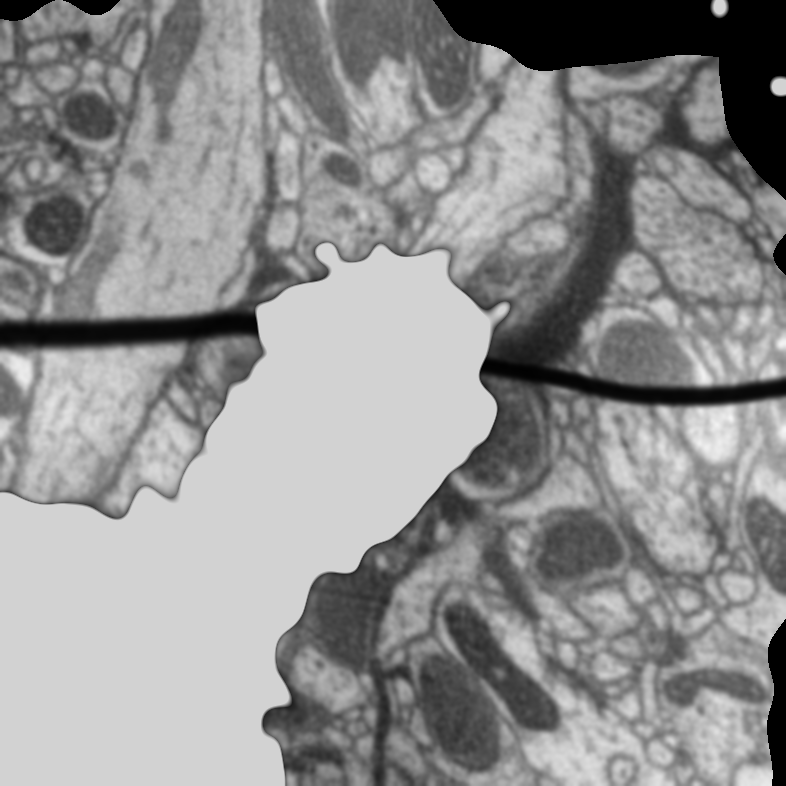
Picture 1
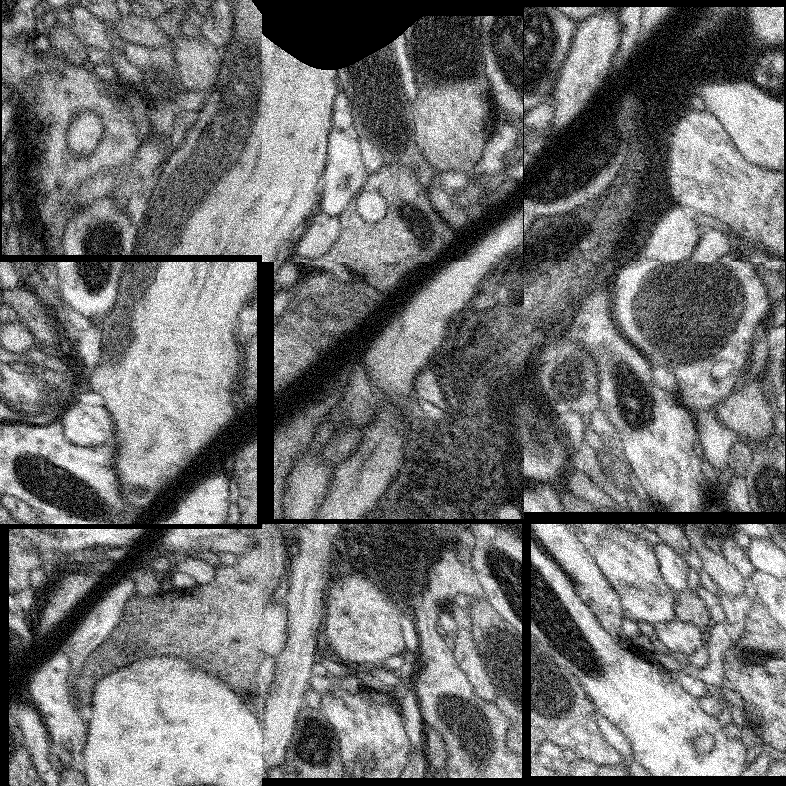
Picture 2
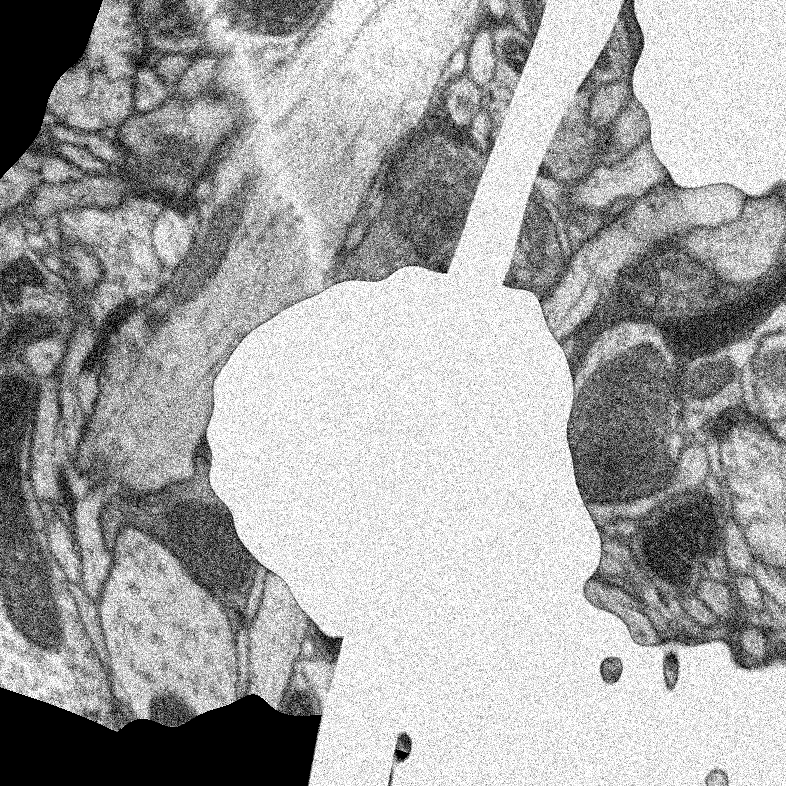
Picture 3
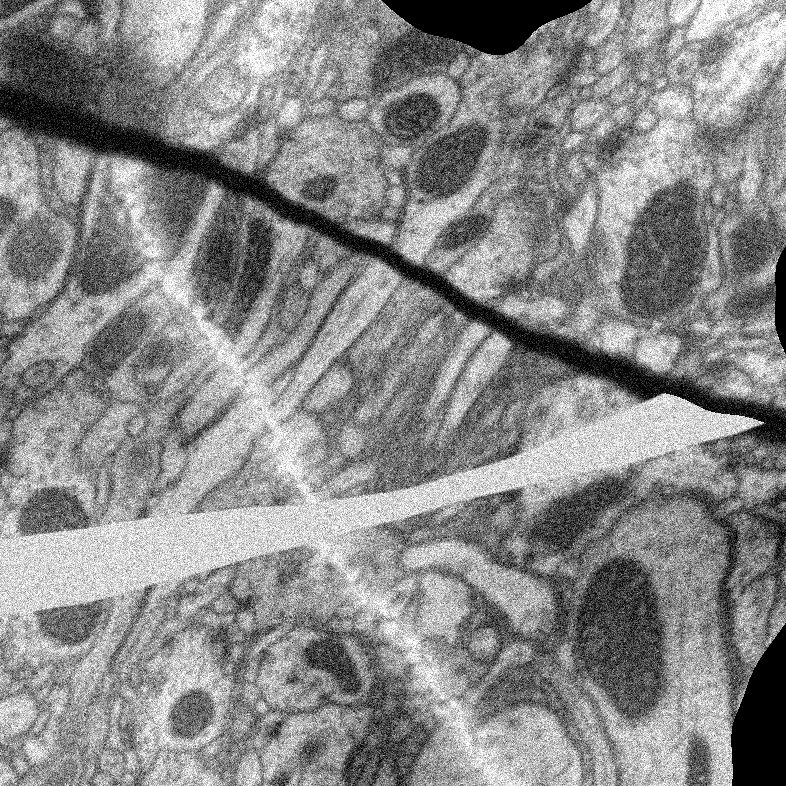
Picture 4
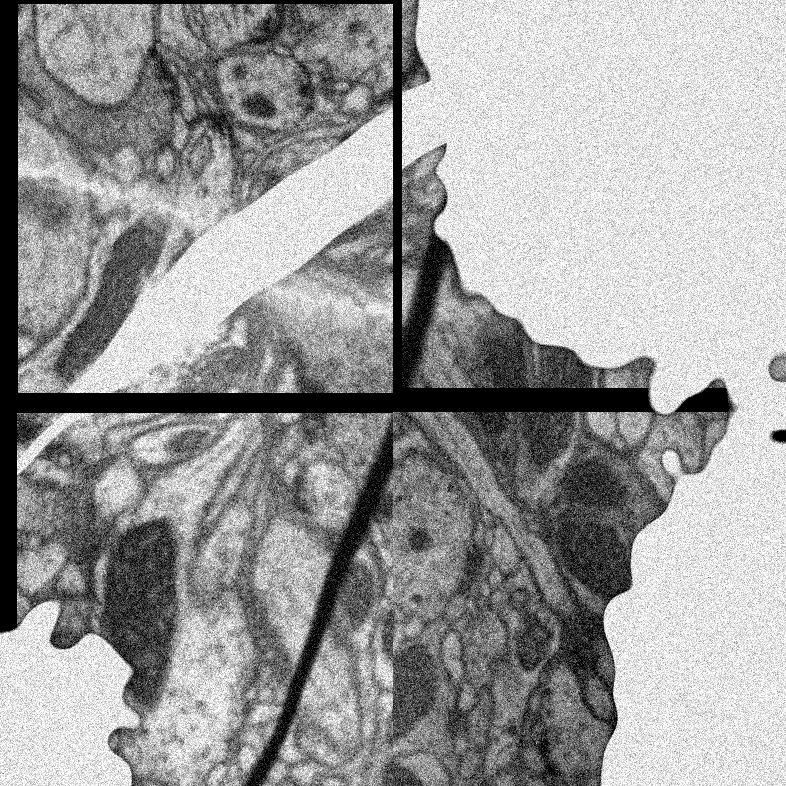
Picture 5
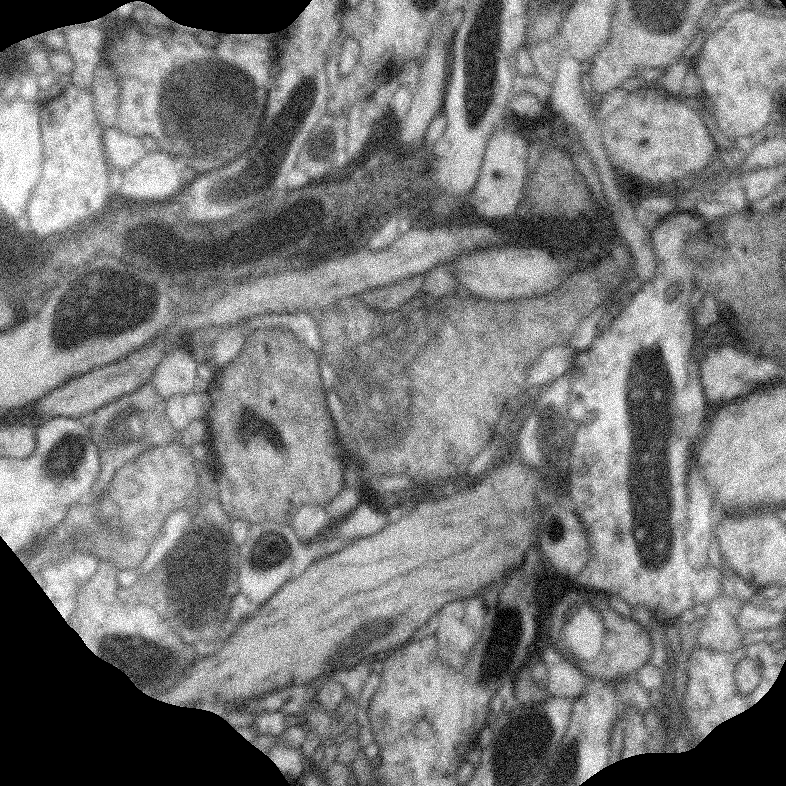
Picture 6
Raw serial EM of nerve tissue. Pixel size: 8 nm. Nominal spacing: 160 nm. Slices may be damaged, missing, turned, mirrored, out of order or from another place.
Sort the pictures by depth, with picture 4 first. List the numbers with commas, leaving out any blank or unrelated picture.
4, 5, 6, 2, 1, 3

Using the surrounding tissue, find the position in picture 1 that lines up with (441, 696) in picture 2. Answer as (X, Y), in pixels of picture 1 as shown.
(391, 748)

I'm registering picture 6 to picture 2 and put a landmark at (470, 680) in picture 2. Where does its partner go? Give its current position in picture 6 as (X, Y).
(610, 24)

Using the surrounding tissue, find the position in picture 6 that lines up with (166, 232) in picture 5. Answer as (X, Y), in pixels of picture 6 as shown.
(633, 367)

